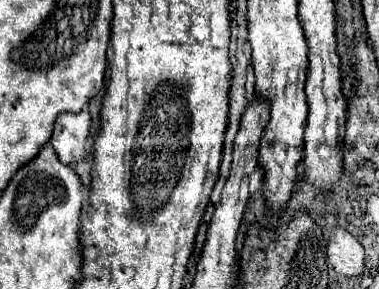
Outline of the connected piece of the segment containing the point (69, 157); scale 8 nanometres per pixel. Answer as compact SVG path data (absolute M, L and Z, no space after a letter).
M87 110L65 112L57 118L55 130L51 136L51 146L55 148L63 164L73 166L85 160L89 126L91 126L91 116Z

